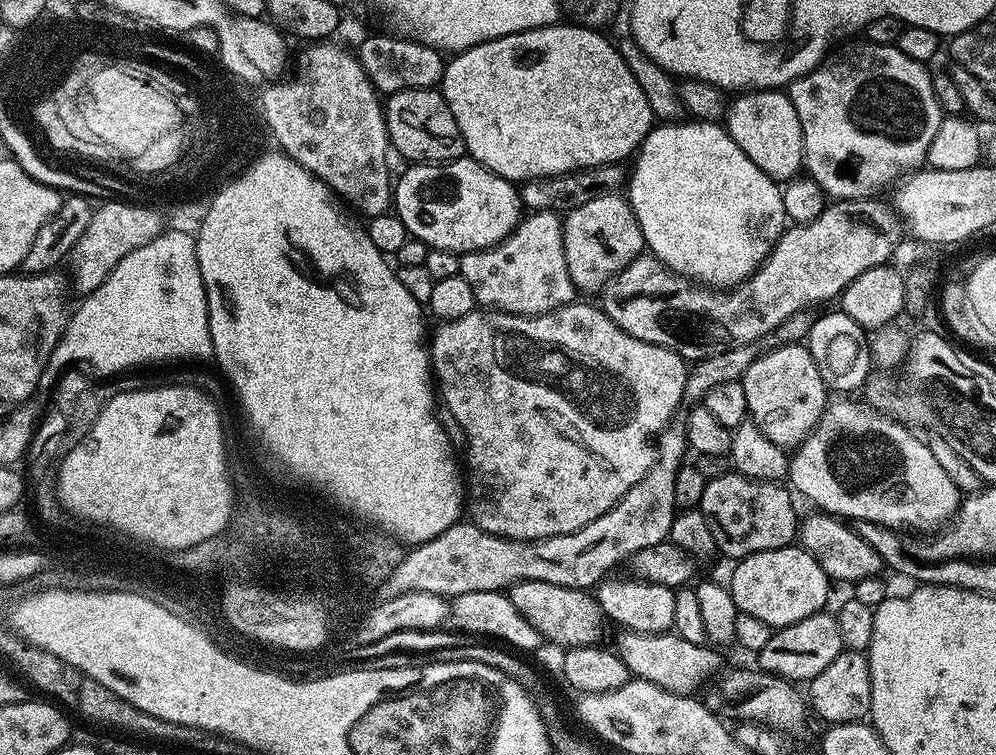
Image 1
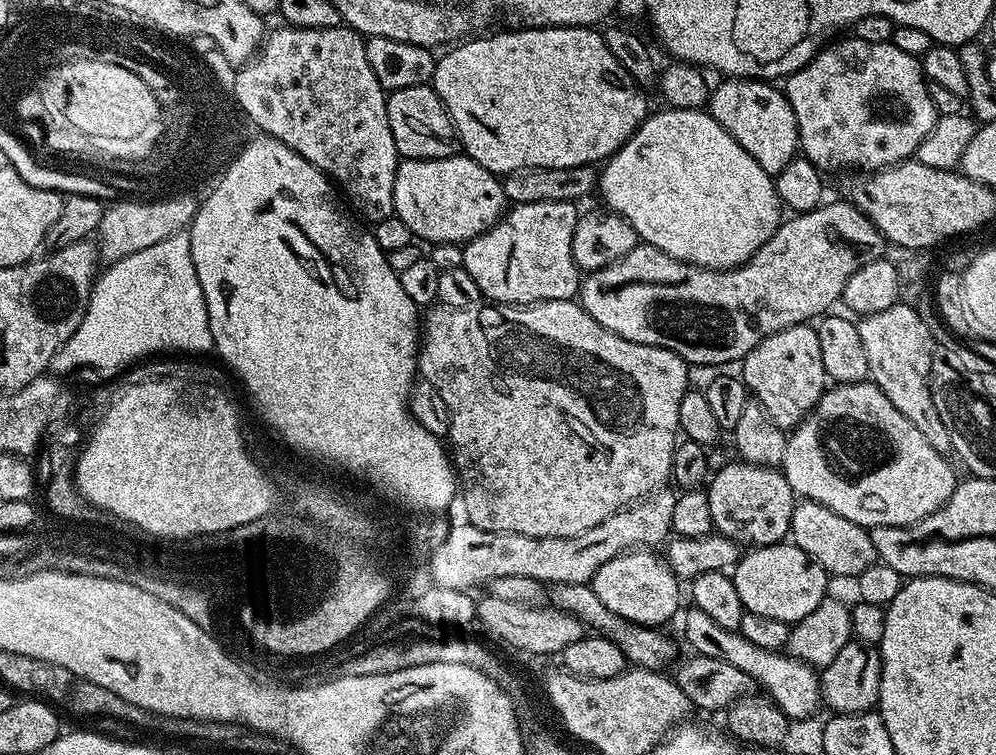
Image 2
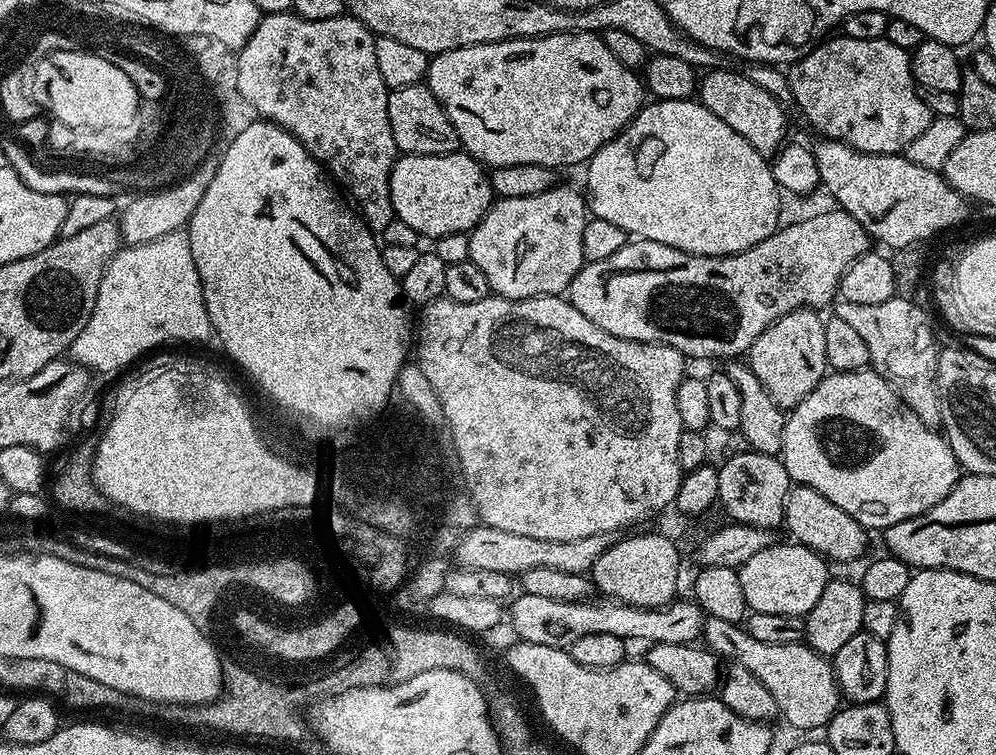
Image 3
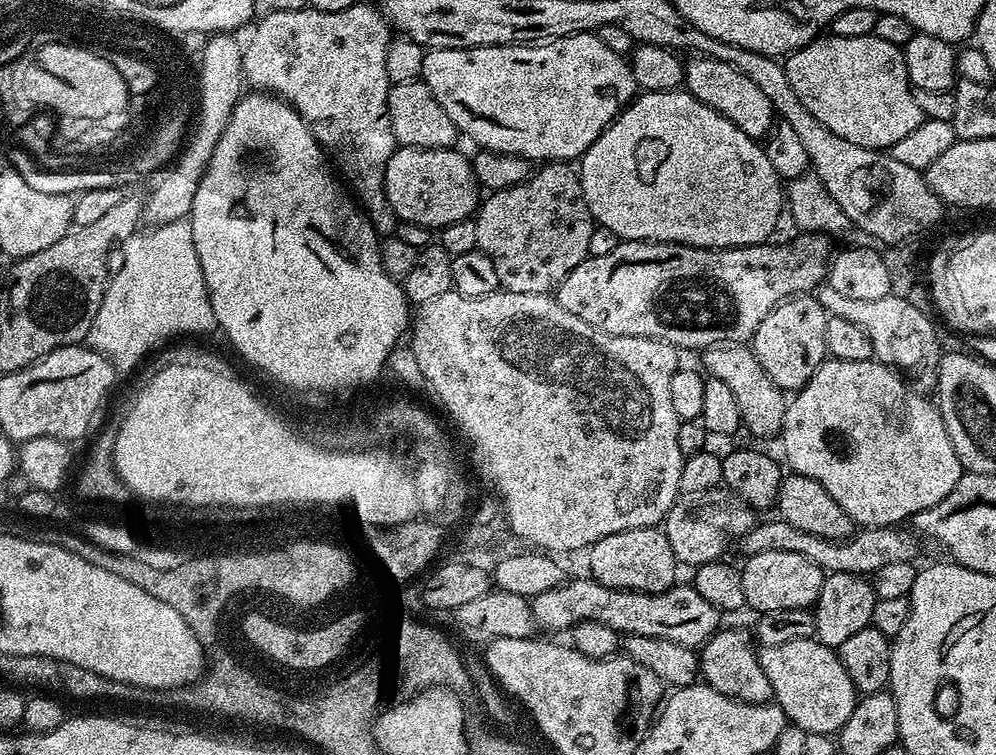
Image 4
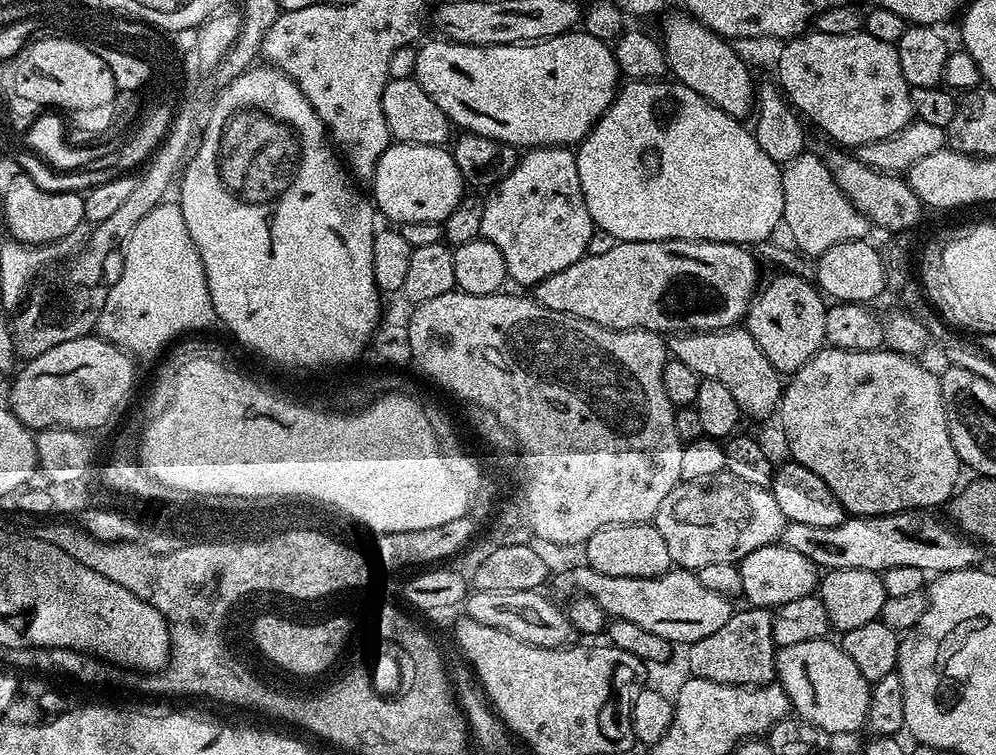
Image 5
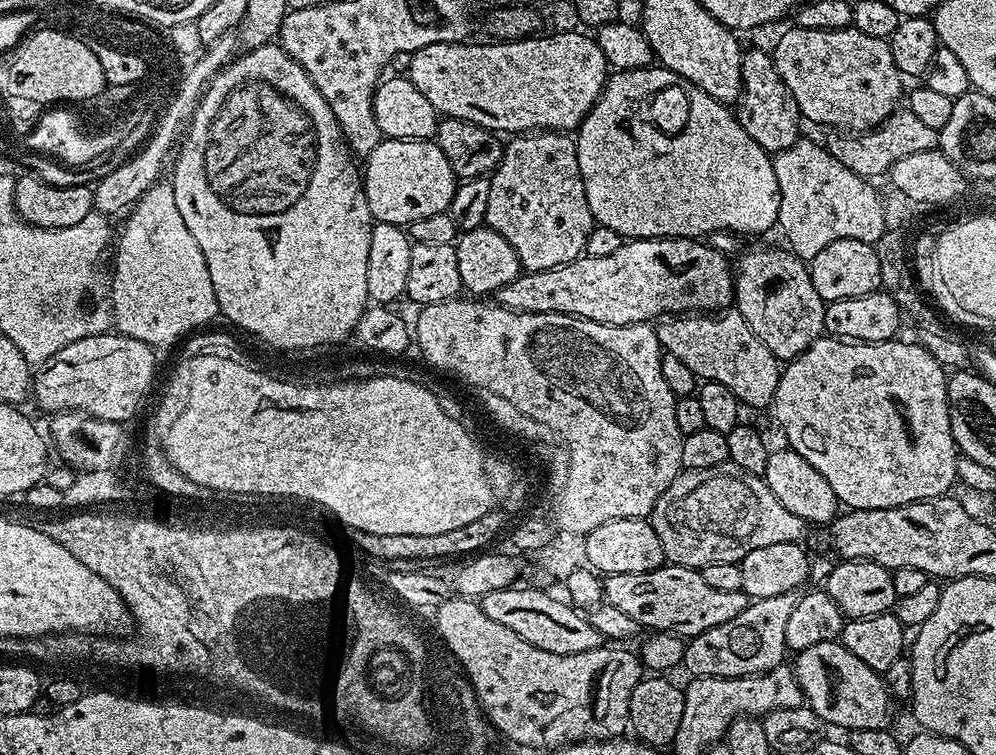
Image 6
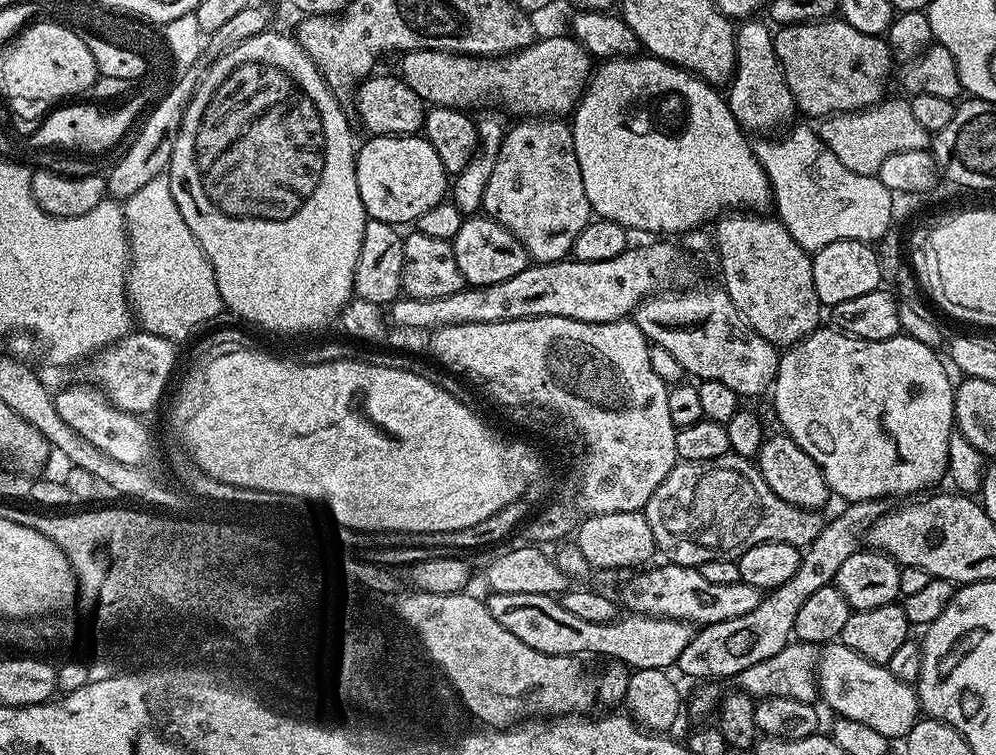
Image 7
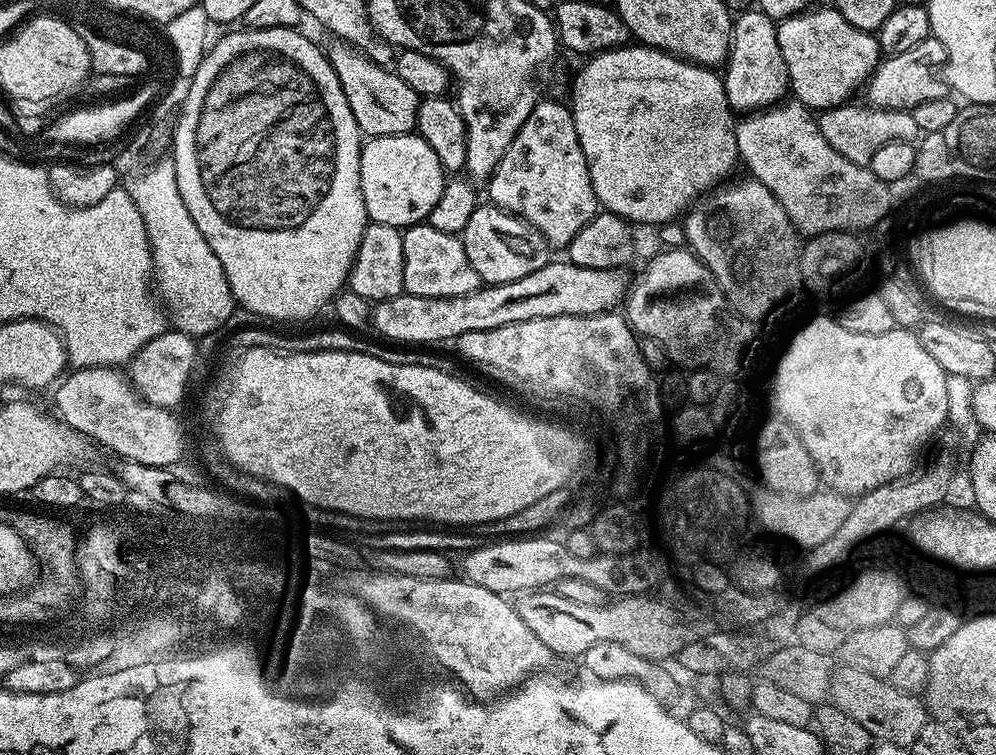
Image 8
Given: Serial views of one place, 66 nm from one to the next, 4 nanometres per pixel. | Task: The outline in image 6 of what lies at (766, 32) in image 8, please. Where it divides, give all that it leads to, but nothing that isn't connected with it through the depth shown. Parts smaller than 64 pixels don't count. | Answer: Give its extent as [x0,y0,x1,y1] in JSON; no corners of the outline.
[734,48,802,154]

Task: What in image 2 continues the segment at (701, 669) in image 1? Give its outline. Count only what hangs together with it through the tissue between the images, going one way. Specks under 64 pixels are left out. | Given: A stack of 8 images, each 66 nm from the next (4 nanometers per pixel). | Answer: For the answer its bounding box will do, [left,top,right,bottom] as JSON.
[546,583,676,670]

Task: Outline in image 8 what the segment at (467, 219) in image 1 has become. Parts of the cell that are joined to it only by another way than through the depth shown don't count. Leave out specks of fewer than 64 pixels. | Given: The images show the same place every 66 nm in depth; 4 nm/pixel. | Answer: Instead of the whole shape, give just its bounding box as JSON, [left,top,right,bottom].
[360,136,445,230]

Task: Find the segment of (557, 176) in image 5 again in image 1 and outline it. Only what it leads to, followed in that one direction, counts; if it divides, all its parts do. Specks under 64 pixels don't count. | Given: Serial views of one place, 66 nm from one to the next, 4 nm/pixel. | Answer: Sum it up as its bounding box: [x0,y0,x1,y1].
[460,212,578,316]

